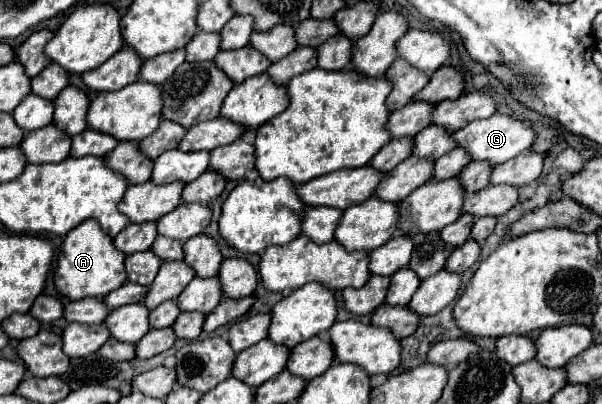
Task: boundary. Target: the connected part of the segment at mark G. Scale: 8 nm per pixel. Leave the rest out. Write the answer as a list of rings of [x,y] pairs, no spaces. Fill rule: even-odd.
[[[494,114],[486,120],[470,122],[468,126],[454,132],[454,138],[456,138],[458,146],[466,148],[472,154],[474,160],[490,160],[492,164],[502,164],[502,162],[508,162],[508,160],[516,158],[518,154],[530,150],[534,138],[536,138],[536,132],[524,120],[512,118],[506,114]]]

